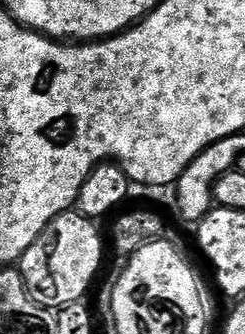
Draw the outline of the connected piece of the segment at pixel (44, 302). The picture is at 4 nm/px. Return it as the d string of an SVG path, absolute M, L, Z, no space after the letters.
M76 209L65 211L39 233L35 245L23 253L19 270L33 300L41 307L60 309L86 298L101 267L101 231L94 220Z

